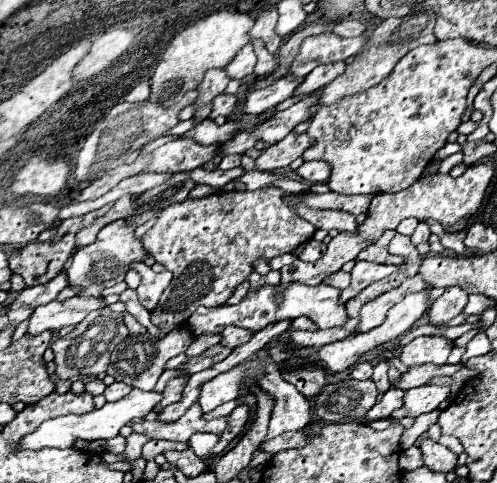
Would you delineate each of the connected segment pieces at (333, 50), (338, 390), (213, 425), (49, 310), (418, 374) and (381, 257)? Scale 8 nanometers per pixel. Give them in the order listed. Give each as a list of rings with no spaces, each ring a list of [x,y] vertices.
[[[322,33],[322,35],[306,37],[302,41],[302,47],[300,47],[296,59],[290,65],[288,75],[292,79],[304,79],[318,65],[344,61],[348,57],[358,55],[364,45],[366,45],[364,35],[352,37],[352,39],[340,39],[334,33]]]
[[[372,379],[356,381],[336,381],[326,385],[326,389],[314,397],[314,415],[322,423],[356,421],[366,417],[368,409],[376,403],[378,389]]]
[[[194,403],[178,421],[160,423],[160,421],[138,421],[132,425],[136,433],[144,433],[152,439],[168,439],[168,441],[188,441],[194,433],[206,431],[220,435],[226,429],[226,417],[206,421],[202,419],[202,409]]]
[[[72,297],[64,303],[50,301],[36,307],[30,315],[28,333],[38,335],[42,331],[58,331],[66,325],[78,325],[90,311],[106,307],[102,297]]]
[[[462,363],[458,365],[420,365],[420,367],[412,367],[408,373],[402,375],[402,381],[396,385],[400,389],[412,389],[412,387],[418,387],[418,385],[424,385],[428,383],[432,377],[436,375],[454,375],[456,371],[462,369]]]
[[[394,230],[385,231],[382,237],[380,237],[374,245],[370,245],[370,247],[364,249],[364,251],[360,251],[358,259],[374,261],[374,263],[394,263],[394,265],[404,263],[402,257],[398,257],[398,255],[390,255],[390,253],[388,253],[388,243],[392,241],[394,235],[396,235],[396,231]]]

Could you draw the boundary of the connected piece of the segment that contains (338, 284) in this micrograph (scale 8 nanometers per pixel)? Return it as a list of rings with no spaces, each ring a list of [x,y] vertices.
[[[338,271],[338,273],[330,275],[330,277],[326,277],[324,283],[326,283],[326,285],[332,285],[332,287],[336,287],[336,289],[346,289],[346,287],[350,285],[350,273]]]

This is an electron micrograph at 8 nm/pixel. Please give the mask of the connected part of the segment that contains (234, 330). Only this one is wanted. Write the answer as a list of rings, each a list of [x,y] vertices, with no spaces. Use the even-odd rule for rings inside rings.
[[[226,327],[220,335],[222,335],[222,341],[220,343],[224,347],[230,347],[230,349],[234,349],[234,347],[238,347],[242,343],[248,343],[252,339],[252,331],[238,329],[238,327]]]

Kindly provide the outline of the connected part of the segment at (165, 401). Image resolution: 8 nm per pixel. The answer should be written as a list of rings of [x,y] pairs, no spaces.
[[[182,375],[174,377],[174,379],[166,385],[166,389],[162,391],[162,401],[154,407],[154,411],[158,413],[158,411],[162,411],[164,407],[168,407],[170,403],[176,403],[176,401],[182,397],[182,389],[186,387],[186,383],[188,383],[186,377],[182,377]]]

